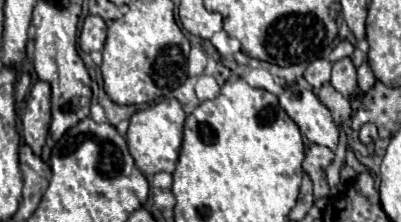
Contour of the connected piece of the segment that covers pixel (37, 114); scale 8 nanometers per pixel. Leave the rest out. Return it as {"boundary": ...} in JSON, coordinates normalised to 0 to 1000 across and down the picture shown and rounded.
{"boundary":[[[95,360],[75,405],[75,432],[65,441],[55,523],[55,617],[90,694],[100,694],[110,667],[120,577],[125,577],[125,378]]]}

